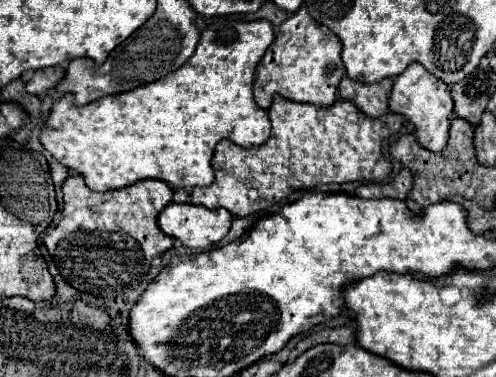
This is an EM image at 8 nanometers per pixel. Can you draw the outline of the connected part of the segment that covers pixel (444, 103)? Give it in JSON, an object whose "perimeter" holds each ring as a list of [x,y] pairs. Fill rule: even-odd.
{"perimeter":[[[408,64],[408,68],[396,76],[394,88],[390,94],[390,110],[404,114],[414,126],[418,142],[434,152],[440,152],[448,142],[448,130],[450,130],[450,118],[454,112],[454,102],[448,90],[446,82],[440,82],[434,78],[434,74],[428,74],[424,66],[420,64]]]}

